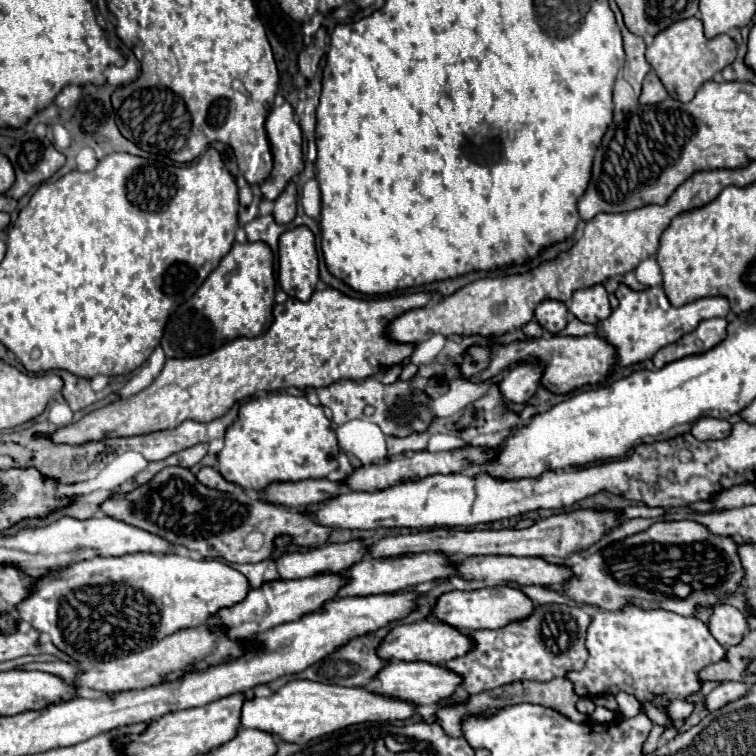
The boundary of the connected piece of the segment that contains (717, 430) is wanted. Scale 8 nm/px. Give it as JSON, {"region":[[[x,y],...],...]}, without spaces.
{"region":[[[701,418],[699,422],[693,424],[691,434],[697,440],[715,440],[725,436],[725,432],[729,432],[731,424],[727,420],[717,420],[717,418]]]}

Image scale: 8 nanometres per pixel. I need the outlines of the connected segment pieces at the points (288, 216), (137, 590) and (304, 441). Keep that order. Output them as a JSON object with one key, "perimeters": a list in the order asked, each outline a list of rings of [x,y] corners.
{"perimeters":[[[[289,182],[283,194],[275,200],[273,218],[277,220],[277,224],[289,224],[295,218],[295,212],[297,212],[297,188],[293,182]]],[[[125,554],[119,558],[83,560],[39,576],[33,596],[25,598],[17,610],[35,630],[47,632],[61,652],[87,666],[141,652],[181,628],[203,626],[221,608],[243,602],[249,590],[249,580],[221,560],[193,560],[177,554]]],[[[263,394],[251,402],[245,402],[239,408],[237,420],[229,426],[225,434],[225,446],[217,456],[219,474],[245,490],[261,492],[273,482],[293,482],[293,480],[307,480],[307,478],[327,478],[331,472],[337,470],[337,456],[339,446],[335,438],[335,424],[325,416],[321,406],[313,406],[305,396],[291,396],[291,394]]]]}

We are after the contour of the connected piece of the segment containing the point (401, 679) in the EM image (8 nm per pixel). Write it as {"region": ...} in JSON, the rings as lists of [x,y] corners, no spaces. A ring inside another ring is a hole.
{"region":[[[393,660],[391,664],[387,664],[379,676],[379,686],[375,688],[375,692],[379,694],[387,694],[387,696],[395,696],[401,700],[409,700],[415,704],[433,704],[433,702],[441,702],[441,700],[449,700],[455,690],[461,686],[463,676],[441,666],[441,664],[429,664],[429,662],[403,662],[403,660]]]}

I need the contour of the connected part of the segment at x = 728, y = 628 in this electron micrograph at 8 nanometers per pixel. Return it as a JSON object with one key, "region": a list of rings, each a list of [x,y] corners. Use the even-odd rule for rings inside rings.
{"region":[[[717,604],[713,606],[709,630],[723,648],[737,646],[749,632],[747,616],[729,604]]]}

